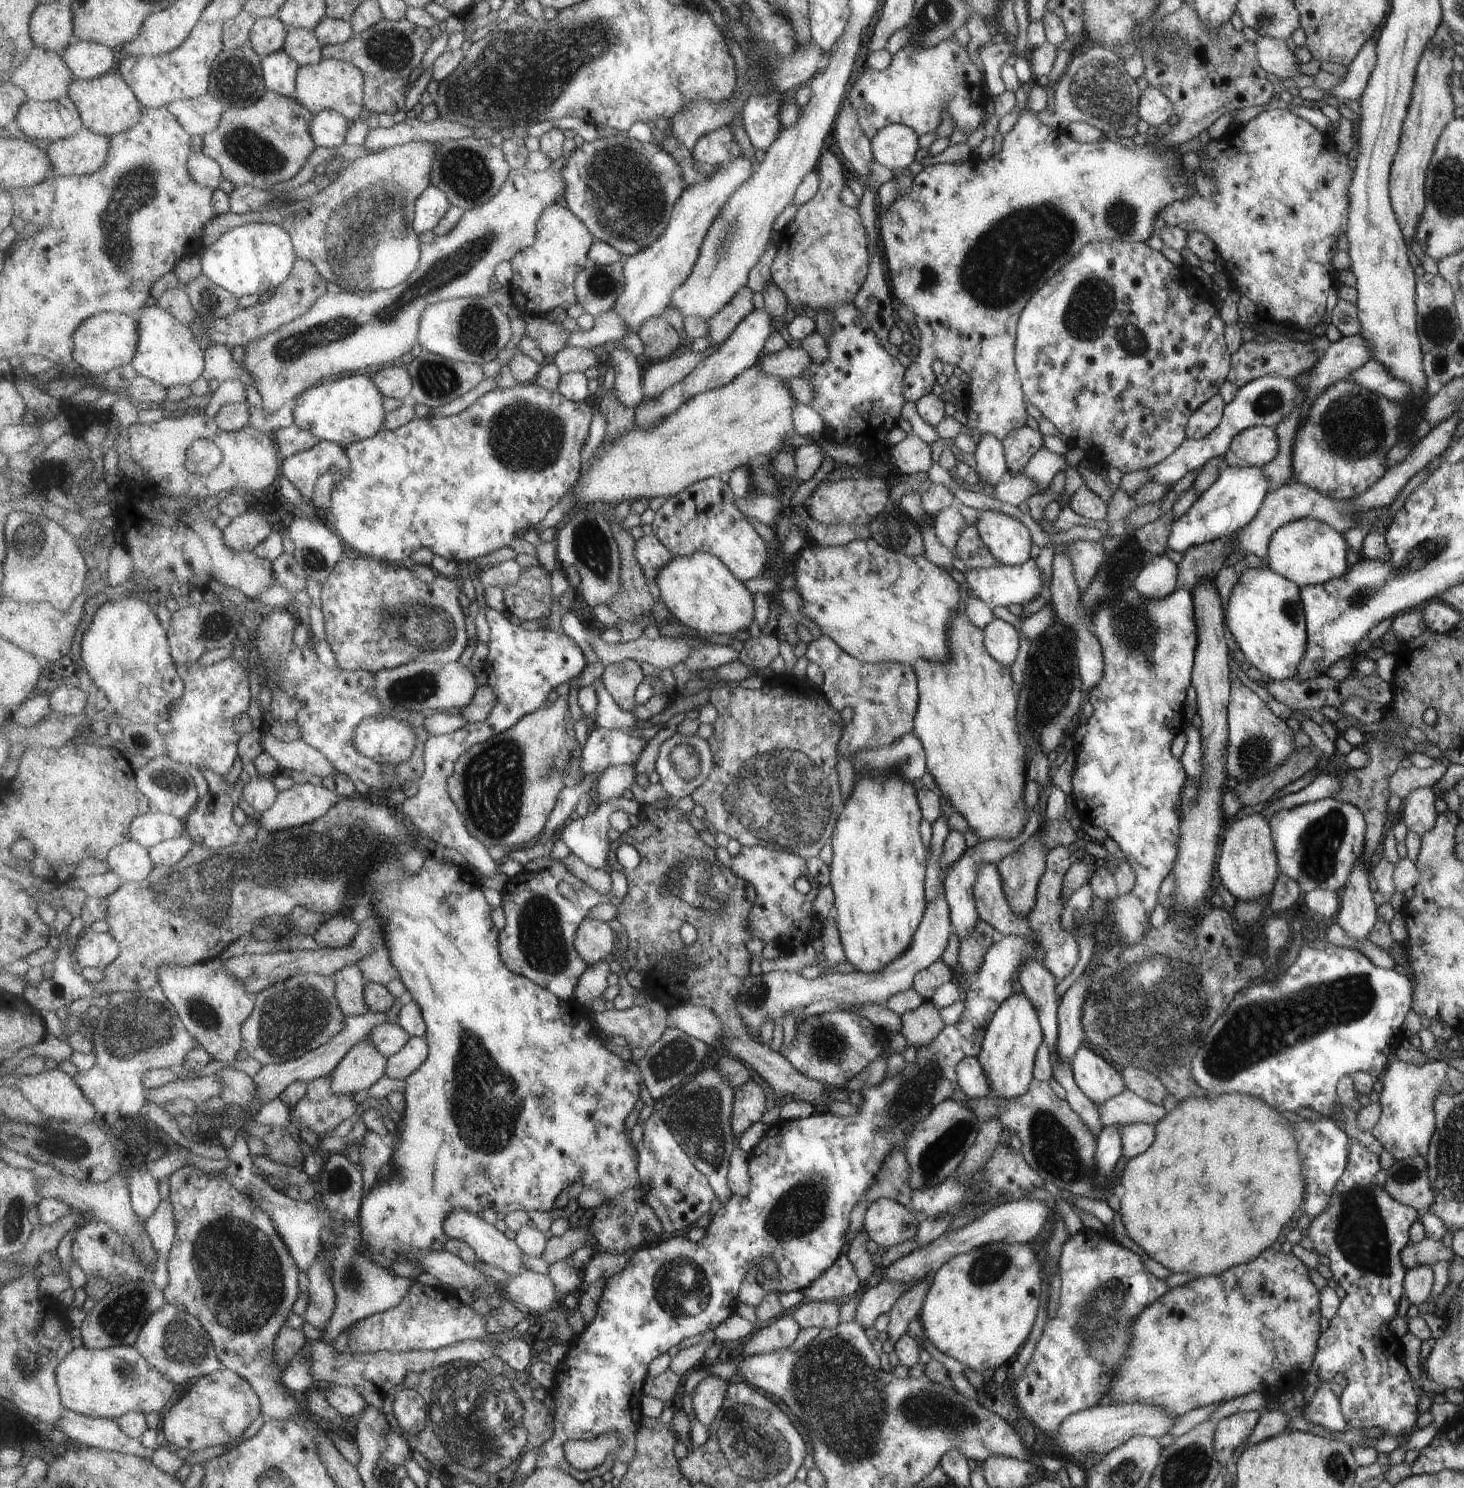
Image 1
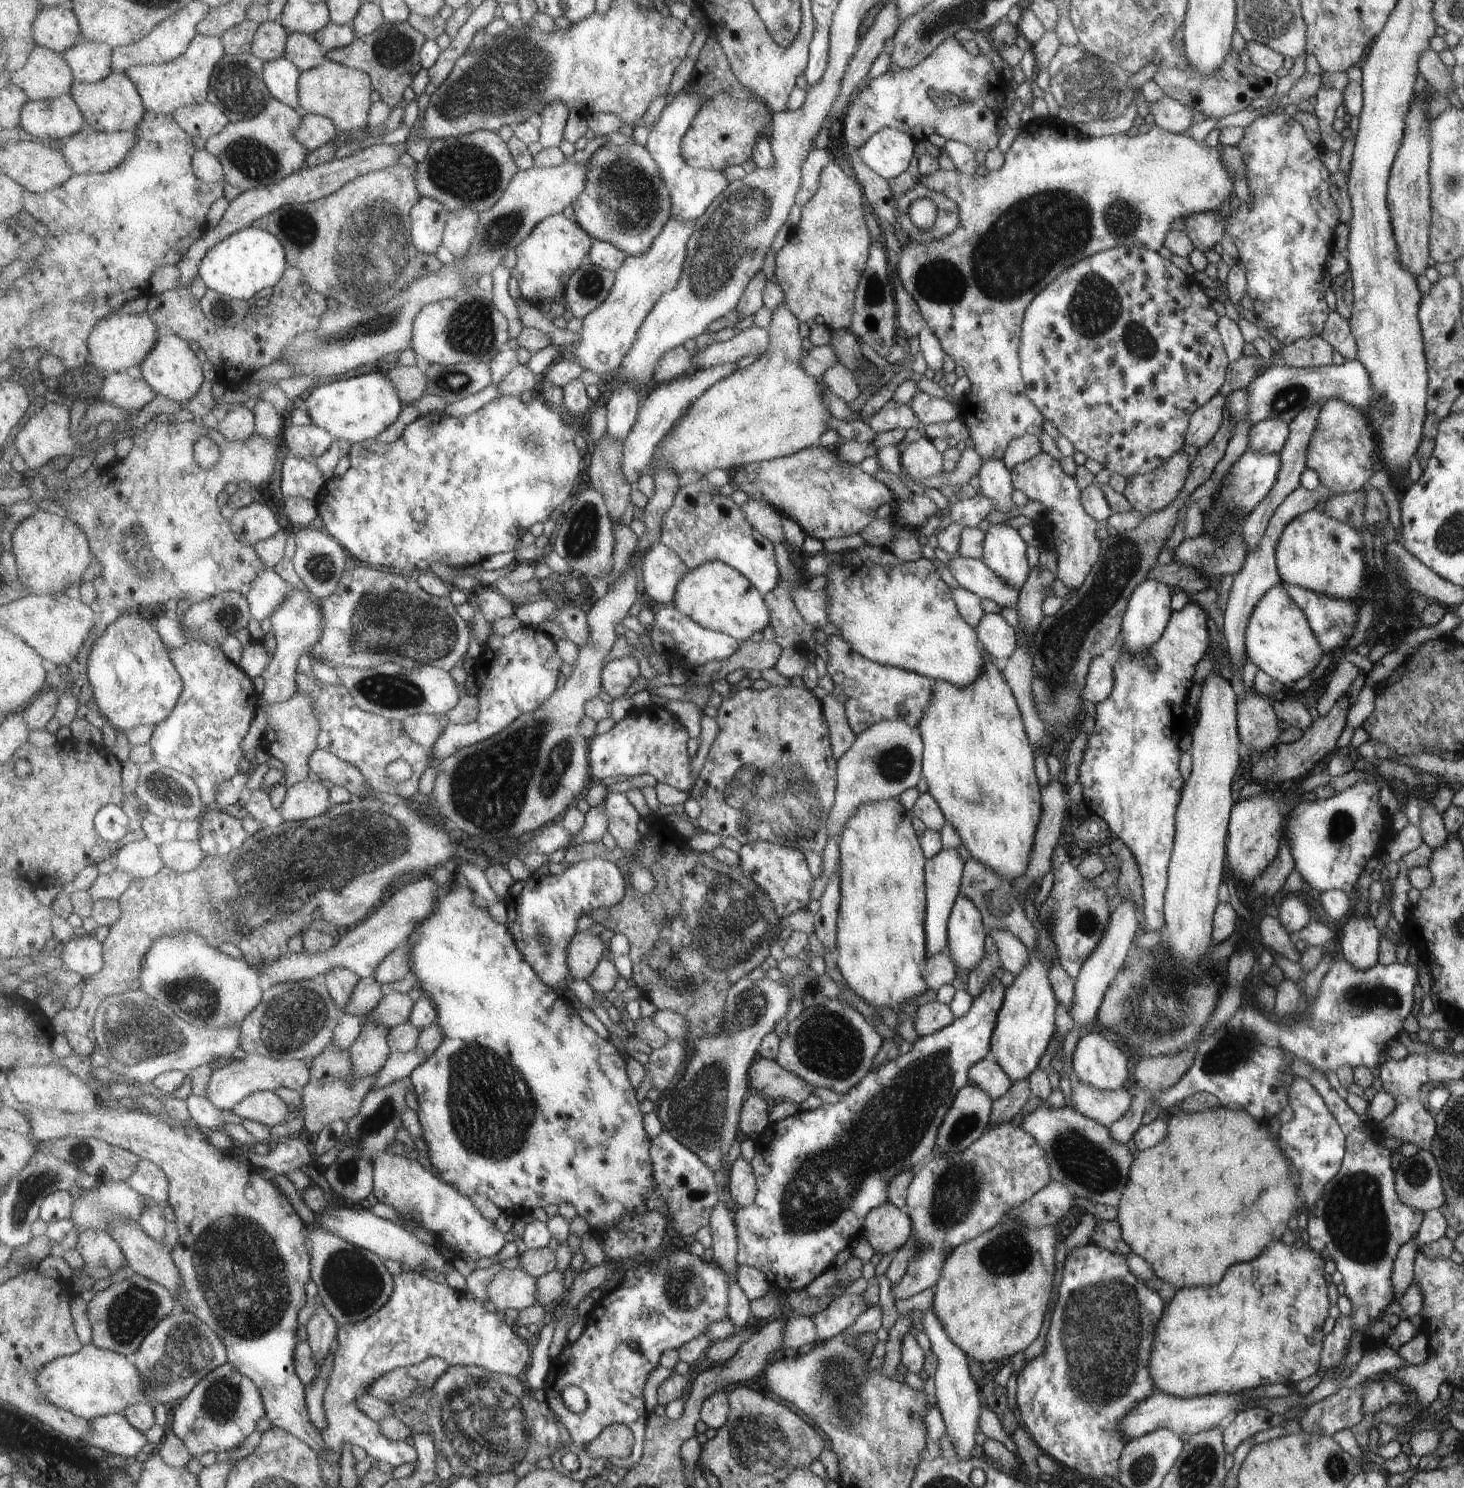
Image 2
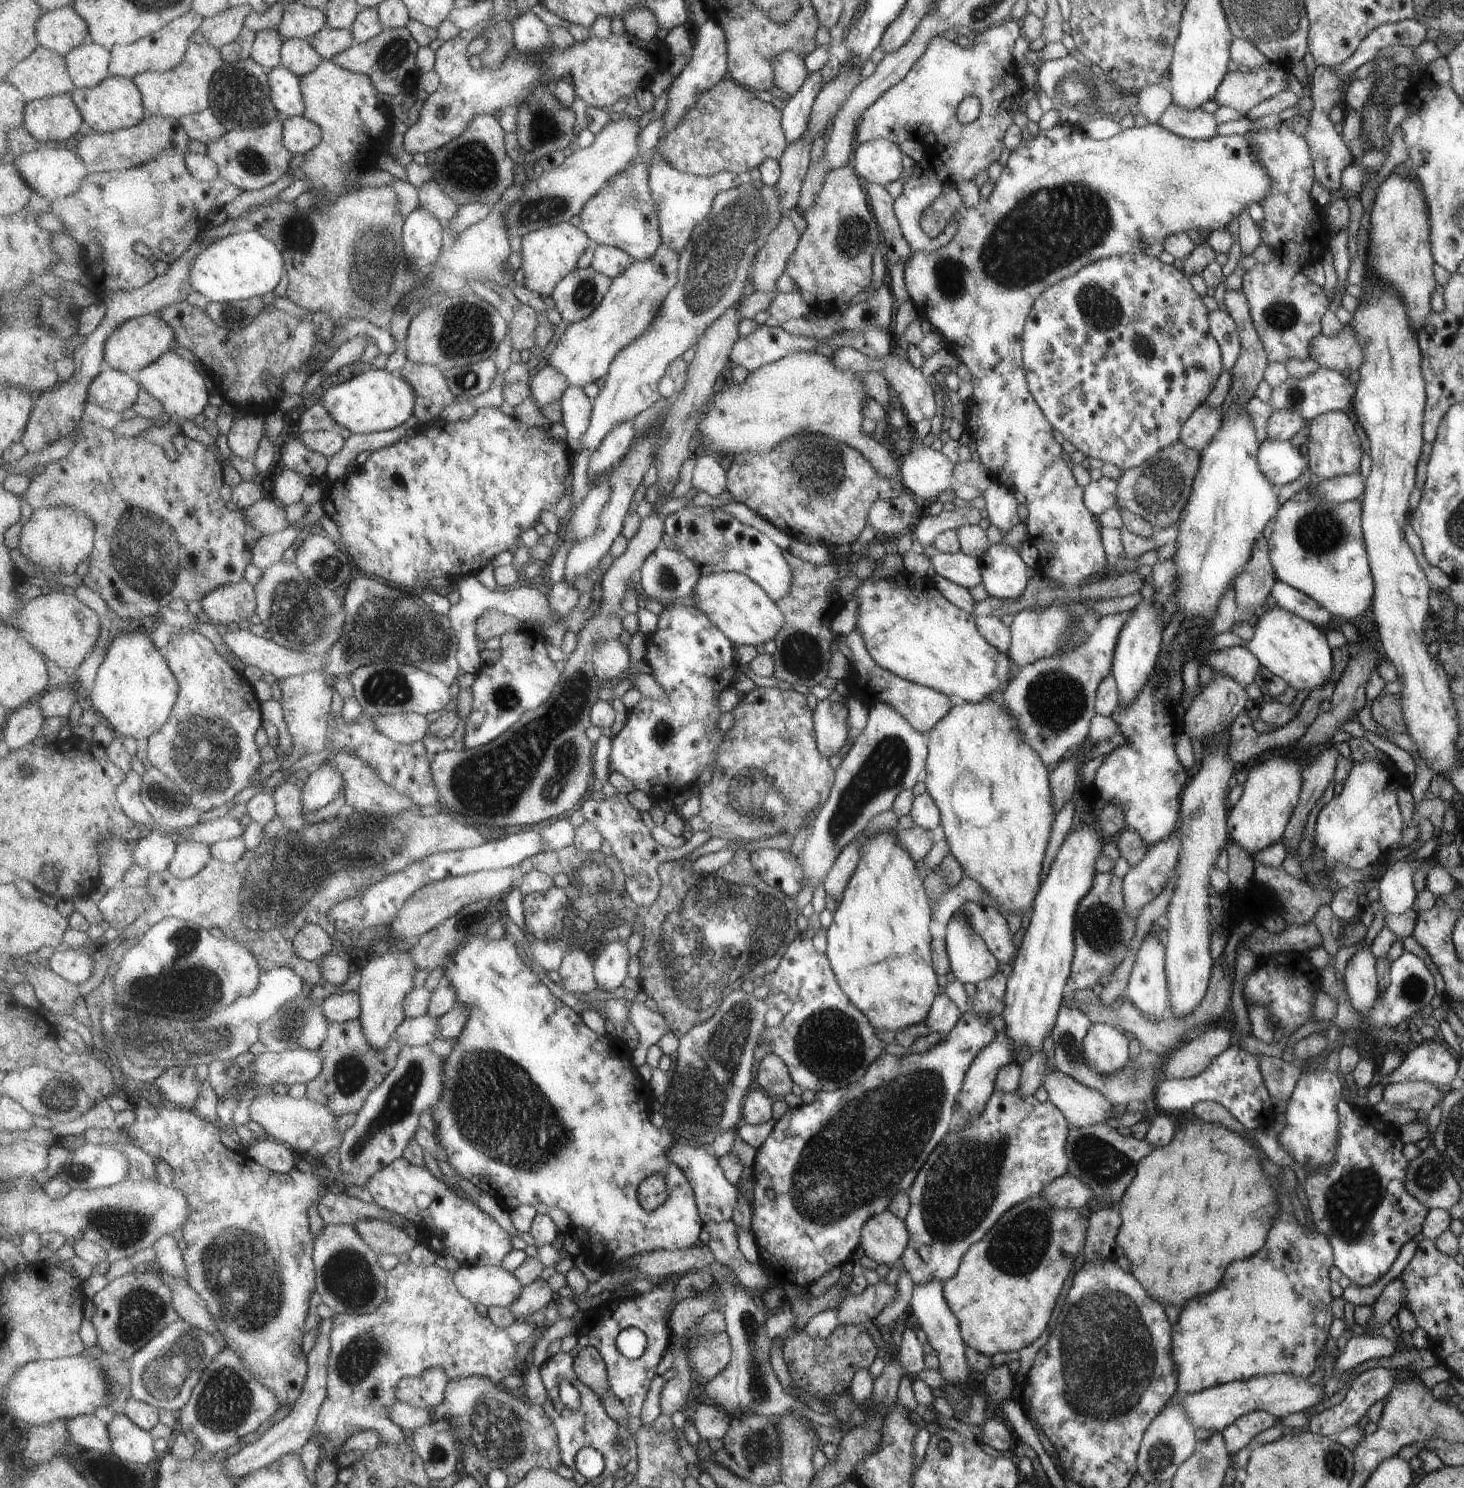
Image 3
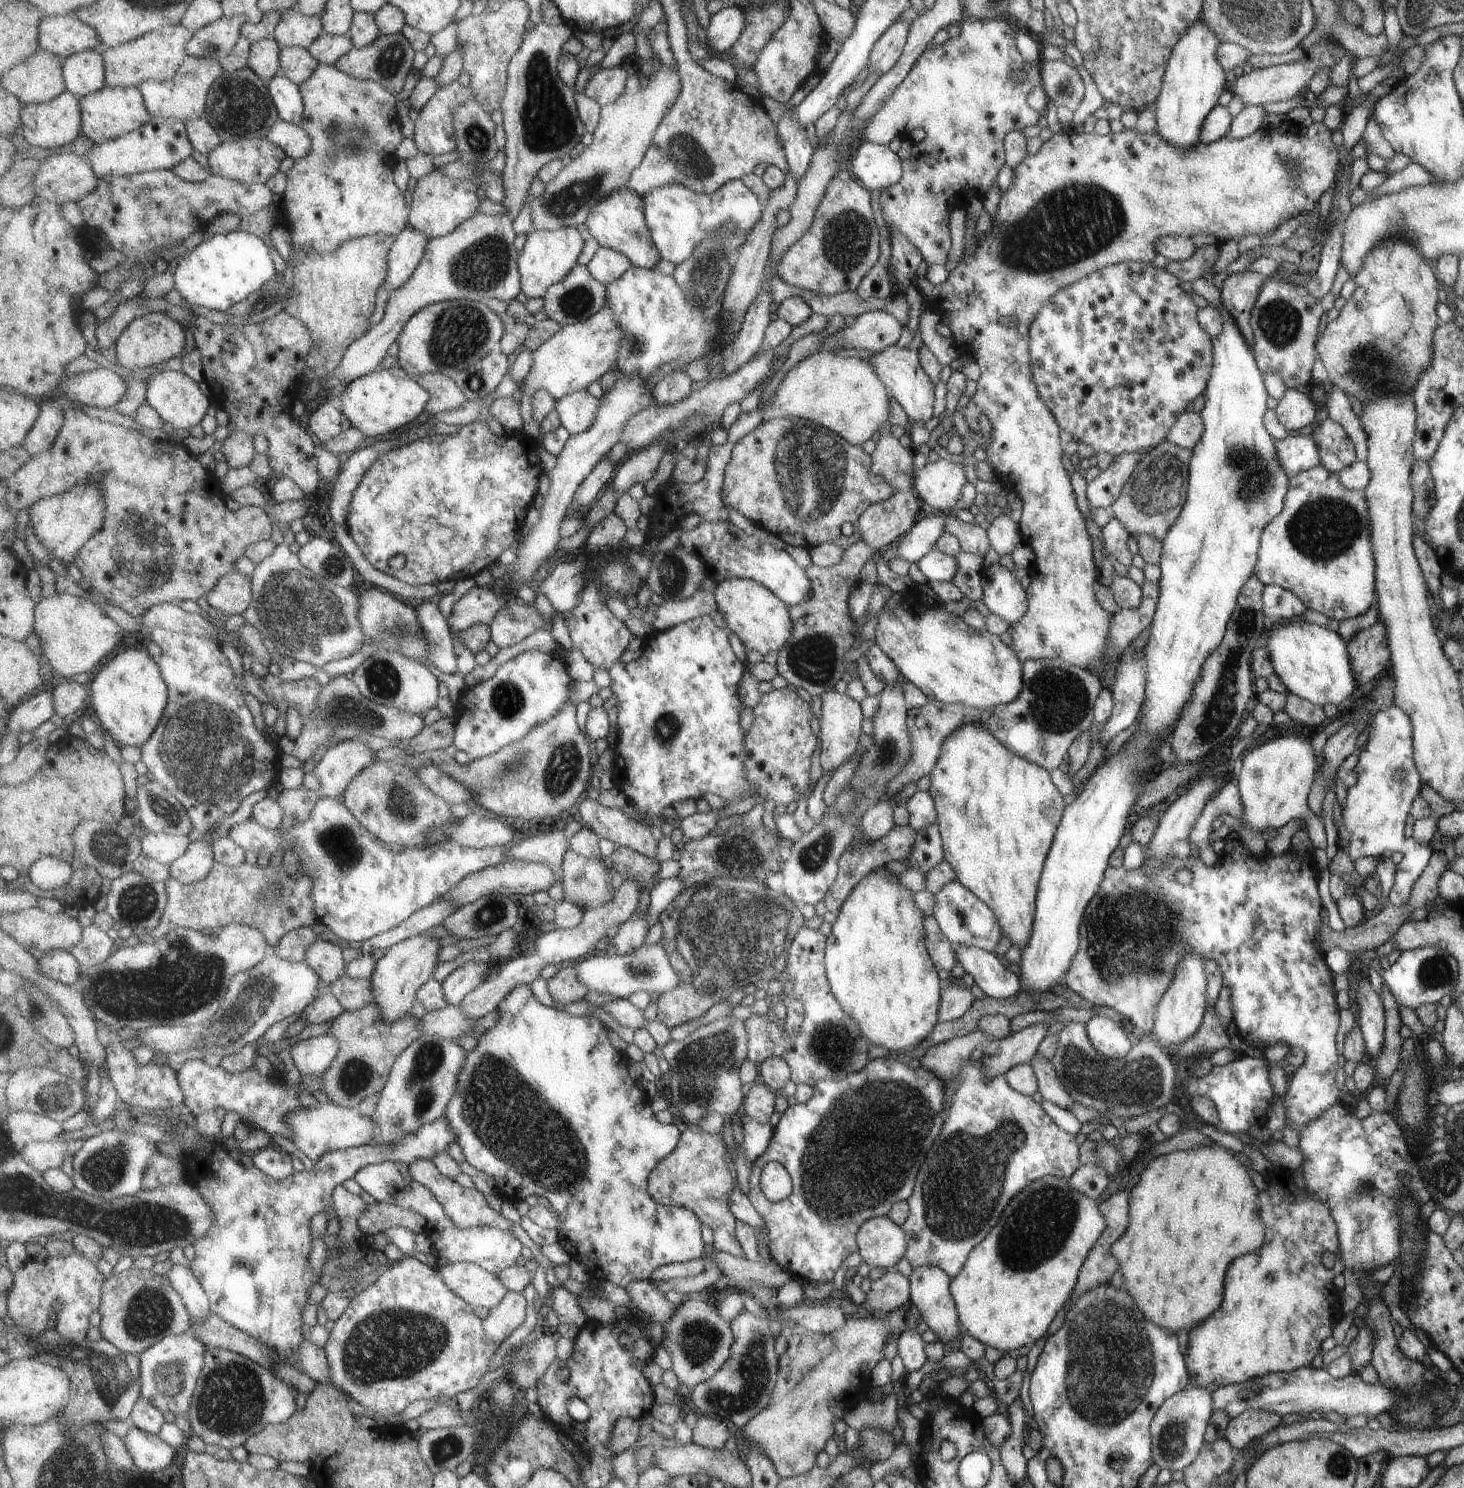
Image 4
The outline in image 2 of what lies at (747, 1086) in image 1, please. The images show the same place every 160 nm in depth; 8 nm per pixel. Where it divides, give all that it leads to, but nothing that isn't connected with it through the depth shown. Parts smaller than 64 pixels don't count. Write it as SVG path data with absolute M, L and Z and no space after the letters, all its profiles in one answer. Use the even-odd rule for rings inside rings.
M753 1091L743 1102L739 1114L739 1130L743 1138L755 1140L756 1136L770 1123L767 1118L767 1104L763 1098L755 1096Z

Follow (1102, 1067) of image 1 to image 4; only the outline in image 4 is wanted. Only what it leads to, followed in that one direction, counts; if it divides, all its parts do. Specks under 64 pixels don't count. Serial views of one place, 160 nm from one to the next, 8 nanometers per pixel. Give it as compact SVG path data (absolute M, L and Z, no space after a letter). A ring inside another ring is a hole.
M1095 1015L1084 1025L1091 1044L1104 1057L1118 1059L1130 1052L1132 1046L1129 1038L1113 1020Z

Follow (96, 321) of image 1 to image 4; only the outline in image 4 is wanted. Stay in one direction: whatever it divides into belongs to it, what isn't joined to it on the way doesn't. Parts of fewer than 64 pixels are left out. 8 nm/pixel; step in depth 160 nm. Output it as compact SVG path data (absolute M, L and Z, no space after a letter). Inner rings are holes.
M149 313L136 318L125 328L116 342L118 364L132 371L147 369L167 362L185 352L185 326L165 313Z

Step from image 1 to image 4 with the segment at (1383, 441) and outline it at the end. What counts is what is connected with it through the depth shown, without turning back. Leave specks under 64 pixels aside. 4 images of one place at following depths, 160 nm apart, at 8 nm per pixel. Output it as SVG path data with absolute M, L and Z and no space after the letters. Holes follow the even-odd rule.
M1326 417L1325 420L1312 421L1310 425L1313 442L1318 446L1319 465L1337 474L1355 462L1353 444L1337 422Z

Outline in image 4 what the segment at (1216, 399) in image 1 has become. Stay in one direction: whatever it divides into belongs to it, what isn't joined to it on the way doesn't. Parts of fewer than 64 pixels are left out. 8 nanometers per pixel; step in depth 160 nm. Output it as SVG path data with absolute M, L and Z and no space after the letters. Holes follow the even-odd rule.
M1185 411L1174 422L1166 438L1167 442L1193 450L1195 444L1202 438L1204 424L1199 413Z

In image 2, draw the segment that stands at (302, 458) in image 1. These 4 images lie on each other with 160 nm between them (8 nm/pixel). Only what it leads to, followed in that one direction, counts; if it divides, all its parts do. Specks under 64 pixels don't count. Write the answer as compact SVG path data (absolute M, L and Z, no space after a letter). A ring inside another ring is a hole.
M289 454L283 462L280 482L284 498L301 497L316 501L325 480L315 458L301 458Z

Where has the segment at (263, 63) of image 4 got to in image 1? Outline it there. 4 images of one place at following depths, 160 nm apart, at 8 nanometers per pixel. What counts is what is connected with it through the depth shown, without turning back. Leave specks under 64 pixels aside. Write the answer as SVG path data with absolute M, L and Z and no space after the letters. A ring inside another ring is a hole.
M259 17L250 32L250 45L264 59L286 44L289 27L278 17Z

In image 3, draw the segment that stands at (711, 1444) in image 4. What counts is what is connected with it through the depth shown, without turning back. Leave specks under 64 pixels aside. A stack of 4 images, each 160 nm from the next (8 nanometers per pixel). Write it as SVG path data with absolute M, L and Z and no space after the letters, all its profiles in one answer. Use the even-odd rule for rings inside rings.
M704 1404L698 1406L692 1419L701 1441L707 1441L723 1439L729 1432L732 1417L720 1406Z

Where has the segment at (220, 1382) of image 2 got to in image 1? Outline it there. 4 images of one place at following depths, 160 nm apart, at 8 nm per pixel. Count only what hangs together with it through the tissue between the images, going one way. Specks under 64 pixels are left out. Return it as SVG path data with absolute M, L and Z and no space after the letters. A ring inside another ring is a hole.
M223 1366L201 1377L188 1393L175 1403L164 1418L162 1431L171 1445L197 1452L206 1446L229 1444L239 1438L262 1412L262 1400L252 1384L234 1370Z

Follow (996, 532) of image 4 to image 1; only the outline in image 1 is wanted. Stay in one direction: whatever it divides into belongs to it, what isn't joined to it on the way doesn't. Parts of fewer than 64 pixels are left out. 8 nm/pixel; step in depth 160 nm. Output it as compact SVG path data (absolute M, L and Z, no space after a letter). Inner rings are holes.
M985 433L976 444L974 451L975 471L989 484L997 484L1007 475L1004 450L1001 439Z

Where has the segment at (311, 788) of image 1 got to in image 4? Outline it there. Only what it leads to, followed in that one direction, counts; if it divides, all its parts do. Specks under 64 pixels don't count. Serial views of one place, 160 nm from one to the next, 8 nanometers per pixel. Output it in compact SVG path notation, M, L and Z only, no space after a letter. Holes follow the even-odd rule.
M347 739L329 748L313 769L321 781L321 798L343 795L358 772L373 760L373 750L356 740Z

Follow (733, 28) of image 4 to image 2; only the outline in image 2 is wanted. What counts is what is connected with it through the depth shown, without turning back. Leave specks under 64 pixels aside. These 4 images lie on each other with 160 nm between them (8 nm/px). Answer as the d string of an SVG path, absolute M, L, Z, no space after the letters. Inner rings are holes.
M694 82L687 85L677 93L676 98L669 106L664 107L661 116L653 124L647 148L658 162L660 173L670 190L672 200L672 217L682 219L698 219L706 213L707 208L723 190L729 186L729 180L723 171L696 169L683 156L683 138L686 137L691 123L701 110L702 97L696 92Z

